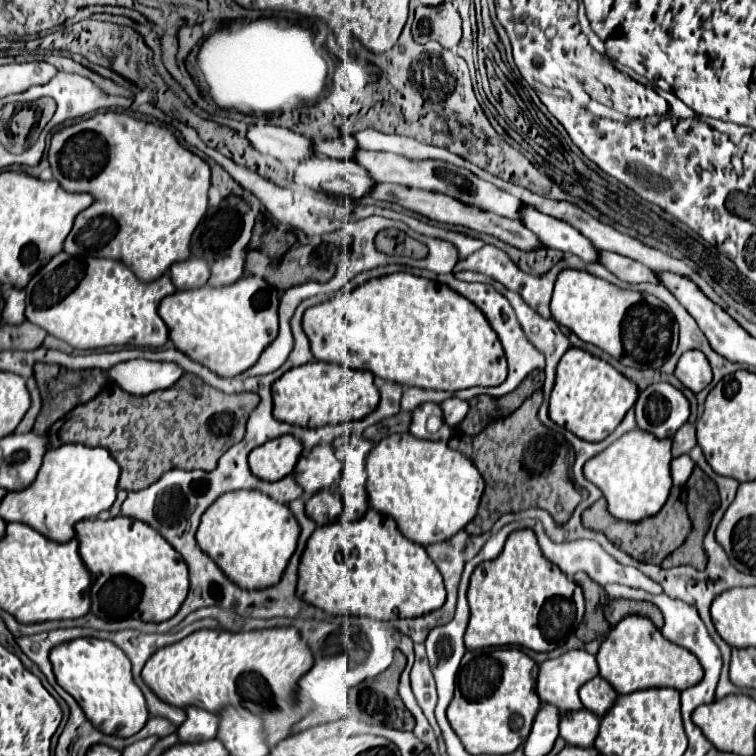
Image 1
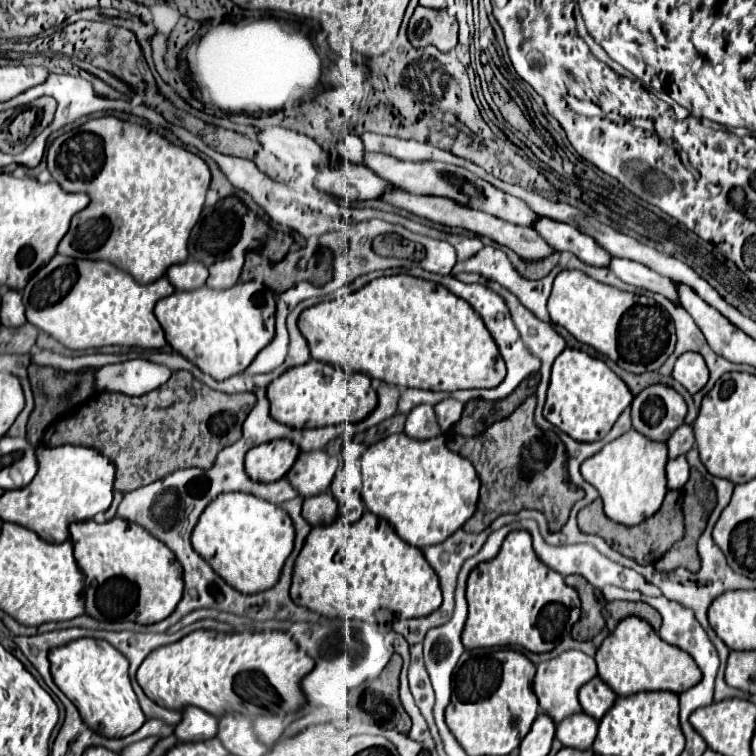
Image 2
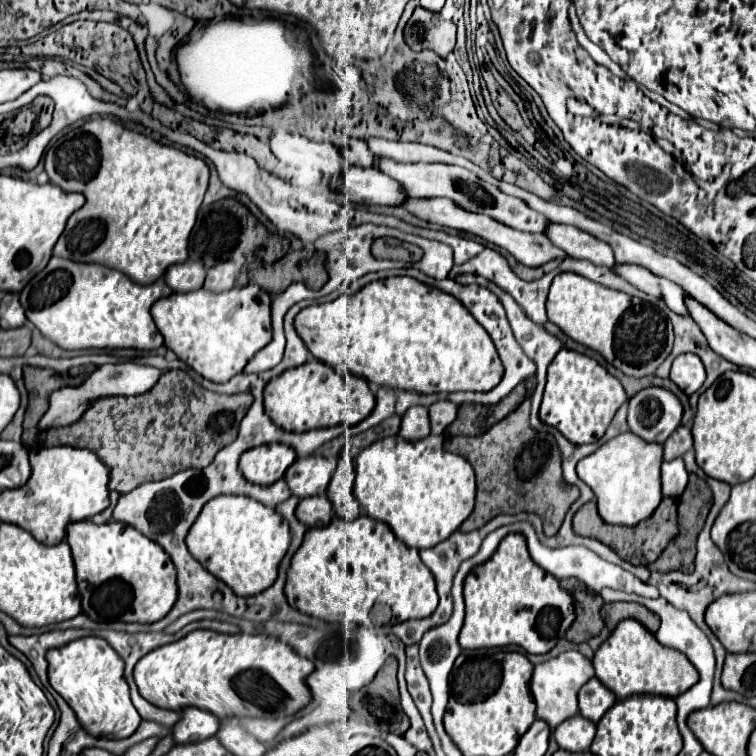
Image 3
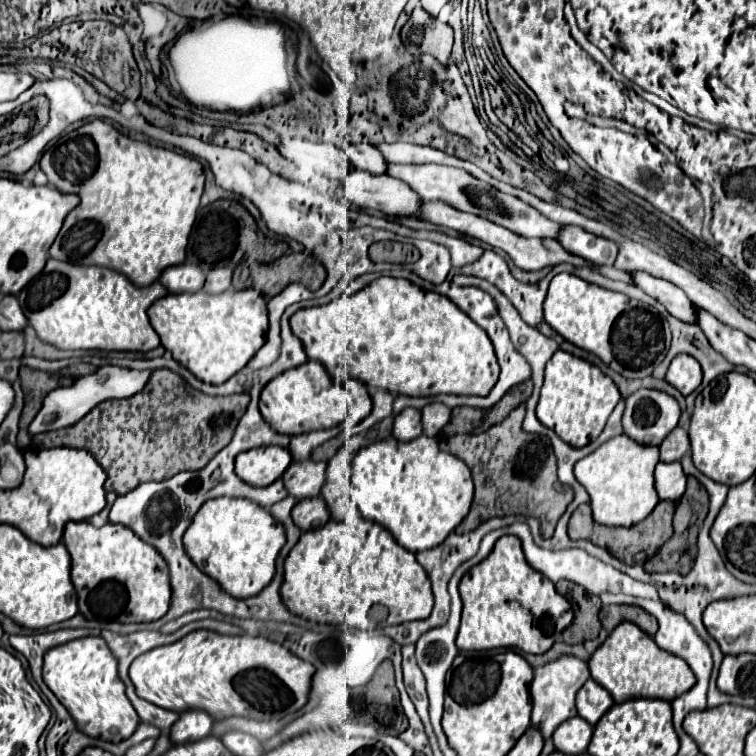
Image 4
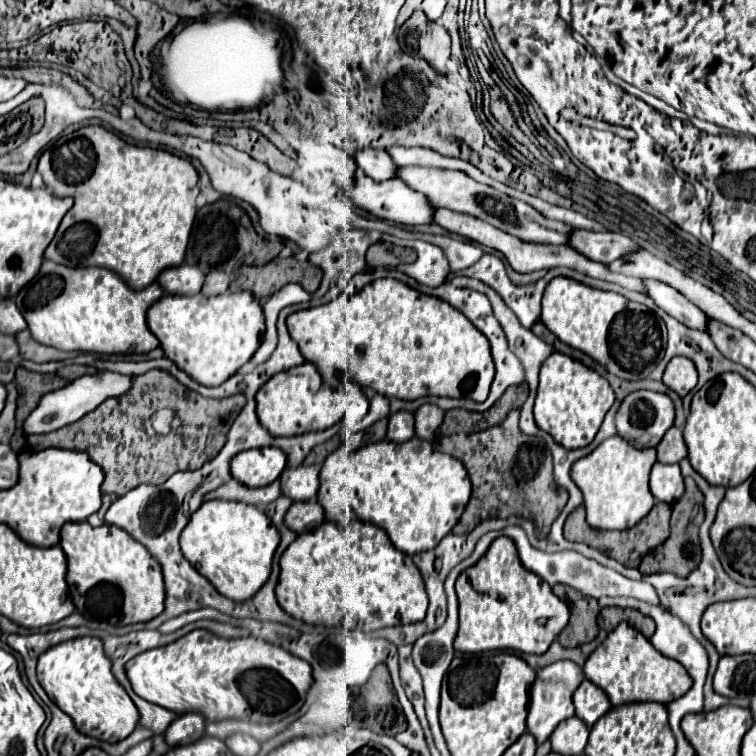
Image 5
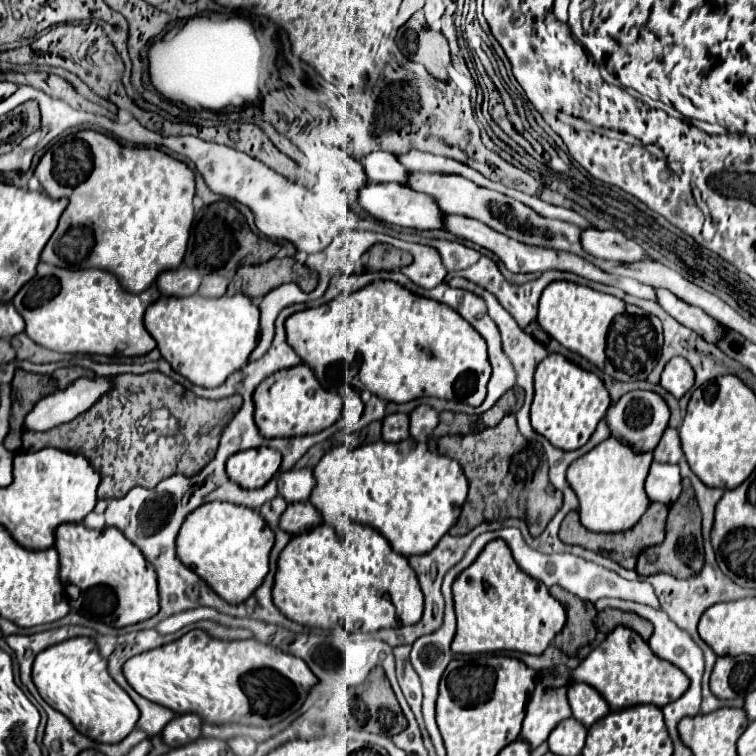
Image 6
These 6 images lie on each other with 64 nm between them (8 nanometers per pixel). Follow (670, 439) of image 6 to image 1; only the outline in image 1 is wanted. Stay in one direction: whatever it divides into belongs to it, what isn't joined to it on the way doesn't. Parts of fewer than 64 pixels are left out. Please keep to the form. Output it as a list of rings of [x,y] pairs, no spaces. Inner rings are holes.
[[[686,422],[672,438],[672,456],[688,454],[696,446],[696,426]]]

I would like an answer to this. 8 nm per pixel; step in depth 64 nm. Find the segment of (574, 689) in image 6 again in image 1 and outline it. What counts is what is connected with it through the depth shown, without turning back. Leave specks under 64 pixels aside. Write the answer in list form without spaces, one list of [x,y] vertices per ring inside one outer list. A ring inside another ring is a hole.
[[[600,676],[592,678],[590,682],[586,682],[582,688],[580,688],[580,700],[584,704],[586,710],[594,712],[596,716],[604,716],[608,712],[608,708],[614,704],[616,700],[616,690]]]

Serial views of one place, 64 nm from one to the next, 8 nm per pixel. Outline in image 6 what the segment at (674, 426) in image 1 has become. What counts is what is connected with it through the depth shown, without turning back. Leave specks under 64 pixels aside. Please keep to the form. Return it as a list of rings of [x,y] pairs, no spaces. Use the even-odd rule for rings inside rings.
[[[634,390],[624,394],[616,404],[612,404],[608,408],[606,418],[612,430],[612,436],[616,436],[620,442],[628,444],[634,452],[652,452],[668,426],[670,408],[660,394],[648,392],[648,390]]]

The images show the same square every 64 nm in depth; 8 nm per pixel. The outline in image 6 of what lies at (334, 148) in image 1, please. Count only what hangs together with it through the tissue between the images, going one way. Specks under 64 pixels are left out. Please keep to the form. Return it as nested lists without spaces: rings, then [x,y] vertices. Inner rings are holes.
[[[372,152],[360,160],[368,180],[372,182],[400,182],[406,184],[408,170],[388,152]]]

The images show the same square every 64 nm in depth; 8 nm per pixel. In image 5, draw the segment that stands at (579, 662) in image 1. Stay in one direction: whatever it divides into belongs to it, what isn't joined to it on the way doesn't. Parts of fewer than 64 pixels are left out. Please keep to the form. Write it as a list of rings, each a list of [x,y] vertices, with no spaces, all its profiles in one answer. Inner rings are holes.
[[[560,660],[560,662],[554,662],[550,666],[536,670],[536,682],[530,690],[530,710],[528,710],[528,722],[526,724],[528,724],[528,732],[534,734],[538,744],[548,740],[550,734],[554,732],[554,728],[562,720],[574,716],[572,694],[582,684],[582,680],[584,680],[584,670],[572,660]]]

